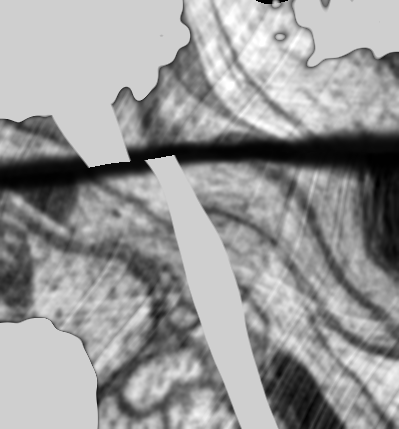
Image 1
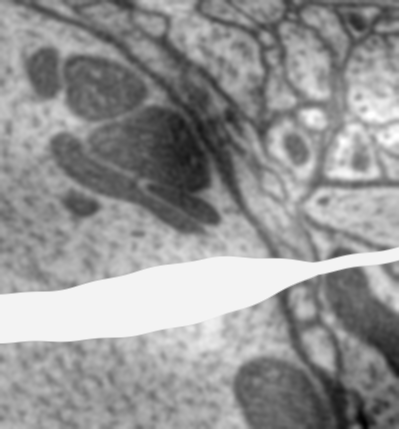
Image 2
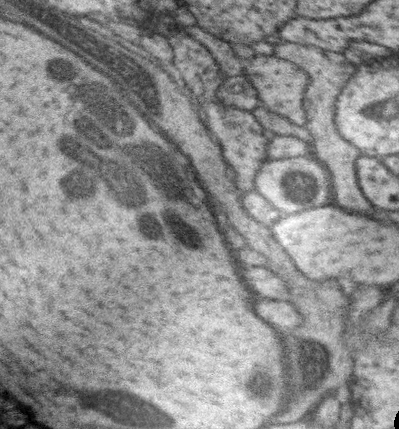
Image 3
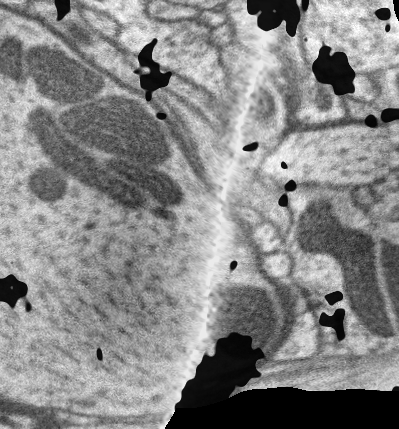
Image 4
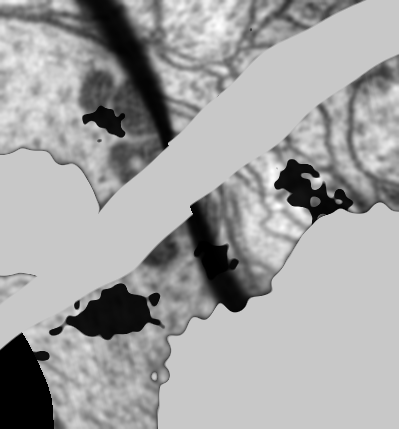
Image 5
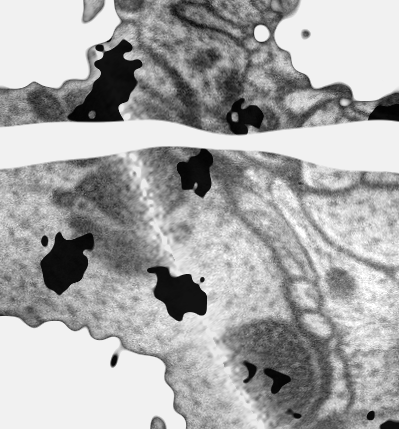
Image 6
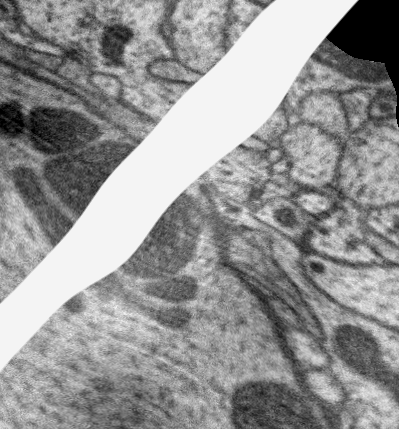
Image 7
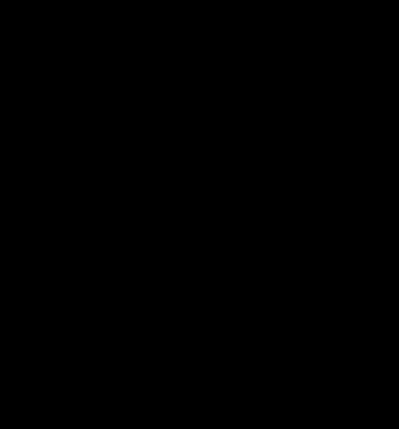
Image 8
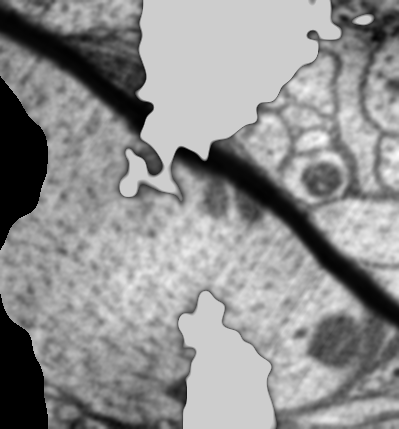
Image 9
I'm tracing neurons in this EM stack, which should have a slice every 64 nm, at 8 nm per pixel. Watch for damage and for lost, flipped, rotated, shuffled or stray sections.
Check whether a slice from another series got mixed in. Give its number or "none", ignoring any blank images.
1

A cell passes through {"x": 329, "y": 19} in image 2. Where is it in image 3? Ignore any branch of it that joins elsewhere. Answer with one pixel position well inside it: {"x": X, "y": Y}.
{"x": 328, "y": 70}

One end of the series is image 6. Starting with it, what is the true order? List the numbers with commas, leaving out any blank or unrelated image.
6, 7, 2, 4, 5, 9, 3

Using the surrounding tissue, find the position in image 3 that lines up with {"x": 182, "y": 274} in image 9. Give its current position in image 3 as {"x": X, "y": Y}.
{"x": 127, "y": 290}

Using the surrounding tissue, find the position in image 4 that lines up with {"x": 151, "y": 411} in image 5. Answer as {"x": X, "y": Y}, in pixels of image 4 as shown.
{"x": 43, "y": 335}

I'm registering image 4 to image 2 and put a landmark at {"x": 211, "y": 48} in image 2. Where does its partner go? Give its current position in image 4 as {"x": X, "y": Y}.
{"x": 161, "y": 49}

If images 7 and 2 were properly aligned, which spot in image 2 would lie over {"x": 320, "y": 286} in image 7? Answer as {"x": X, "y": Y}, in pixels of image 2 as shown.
{"x": 324, "y": 218}

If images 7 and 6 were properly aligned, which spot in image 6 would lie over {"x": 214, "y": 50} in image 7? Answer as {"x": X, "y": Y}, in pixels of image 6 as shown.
{"x": 248, "y": 6}

